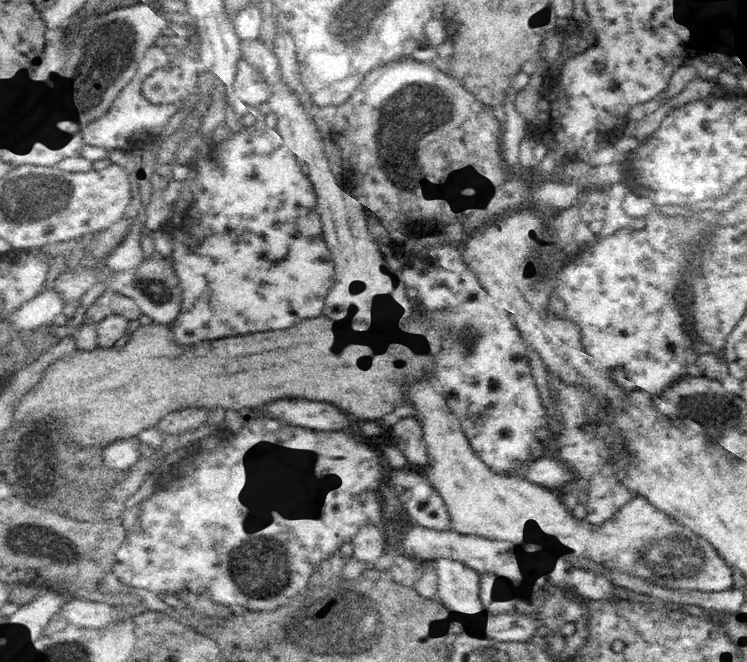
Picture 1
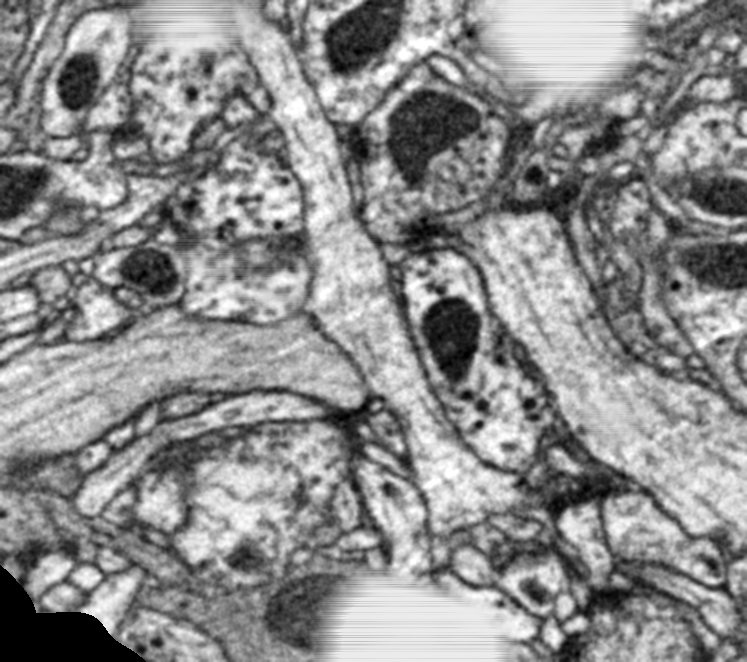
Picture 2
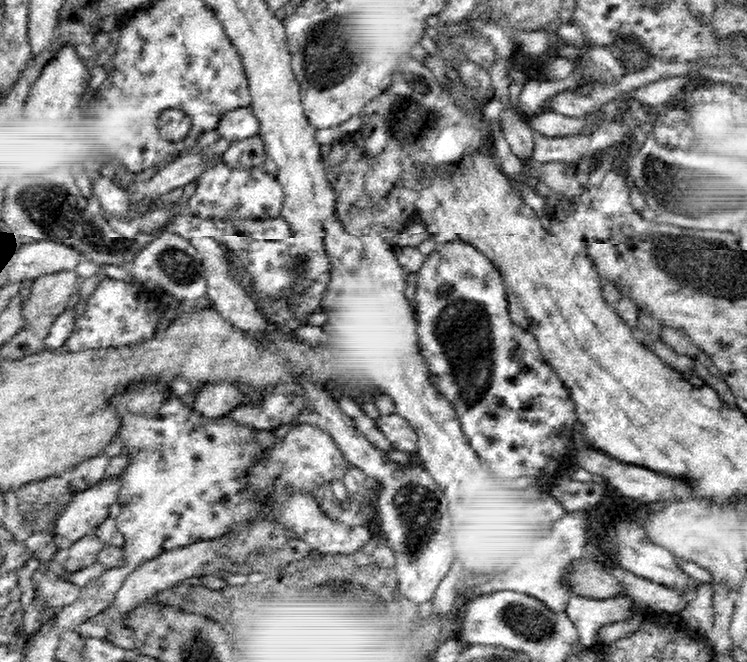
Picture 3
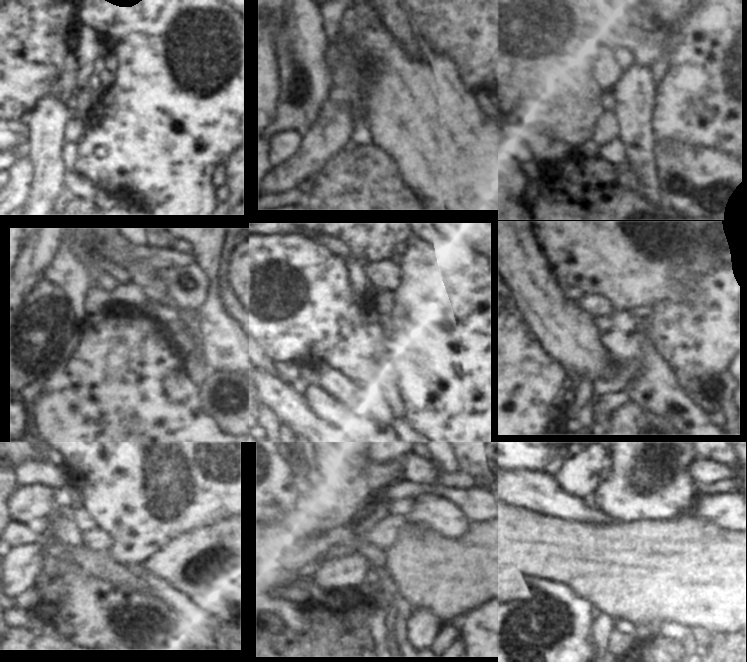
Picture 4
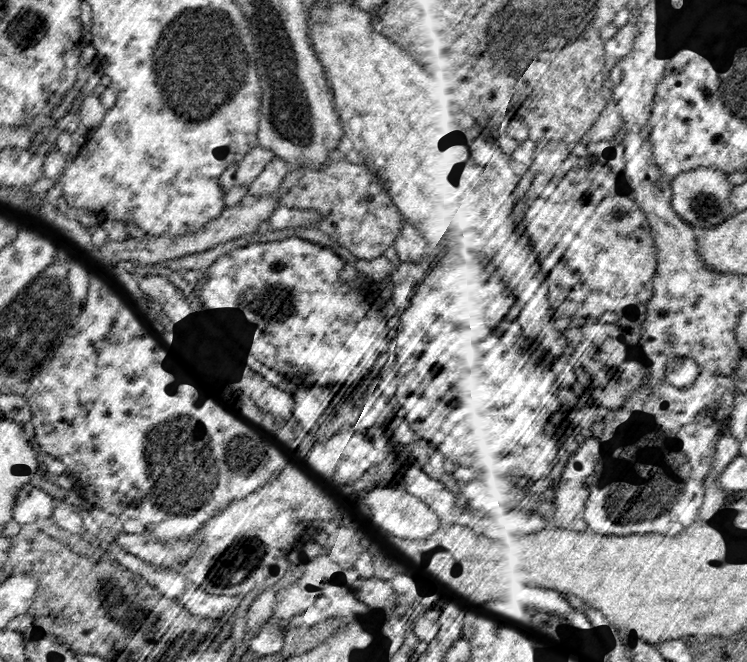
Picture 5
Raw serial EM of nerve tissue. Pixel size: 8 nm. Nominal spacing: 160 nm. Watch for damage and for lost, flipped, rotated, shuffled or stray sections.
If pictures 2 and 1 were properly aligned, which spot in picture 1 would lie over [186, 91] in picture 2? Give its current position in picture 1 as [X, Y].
[199, 101]

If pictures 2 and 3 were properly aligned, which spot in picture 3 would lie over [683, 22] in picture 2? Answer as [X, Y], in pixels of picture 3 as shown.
[667, 22]

